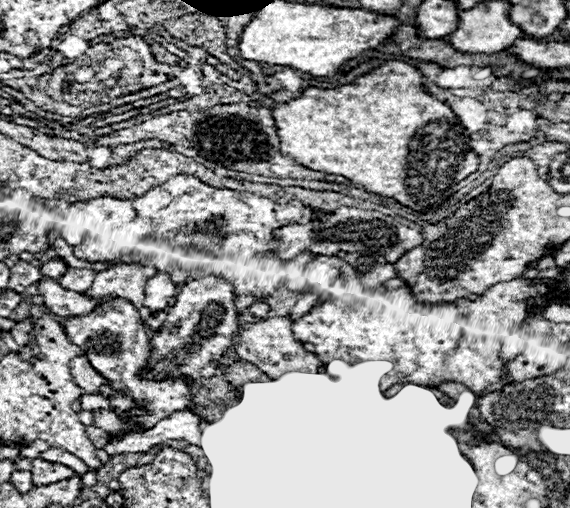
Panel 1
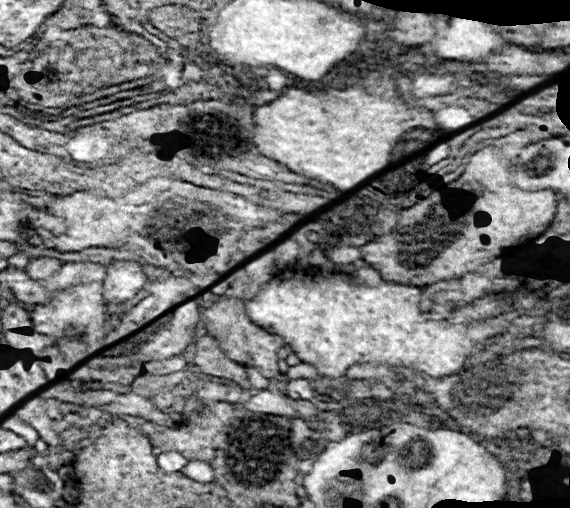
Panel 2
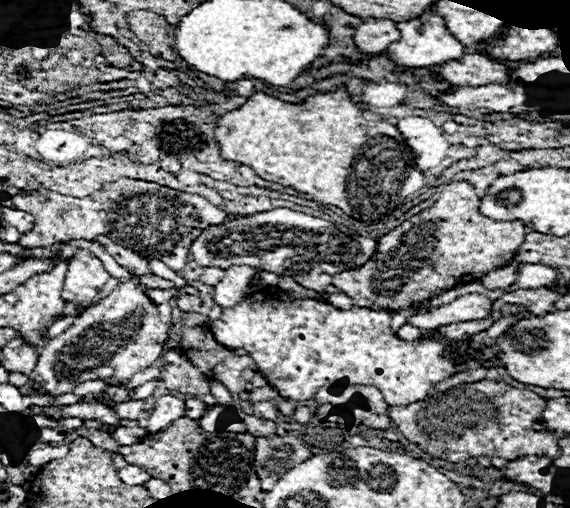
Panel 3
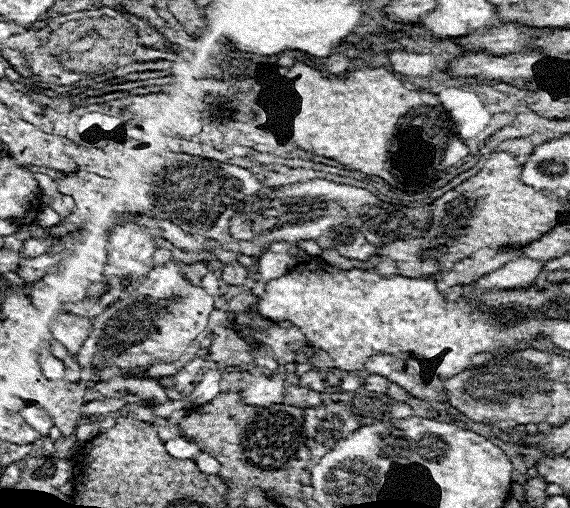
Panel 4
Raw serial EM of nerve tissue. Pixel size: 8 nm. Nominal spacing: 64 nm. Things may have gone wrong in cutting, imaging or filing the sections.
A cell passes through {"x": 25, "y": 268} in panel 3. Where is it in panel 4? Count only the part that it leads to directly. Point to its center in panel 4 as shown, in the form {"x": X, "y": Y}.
{"x": 33, "y": 269}

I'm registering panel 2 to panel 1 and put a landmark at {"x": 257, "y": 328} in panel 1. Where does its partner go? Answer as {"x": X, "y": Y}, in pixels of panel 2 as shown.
{"x": 215, "y": 308}

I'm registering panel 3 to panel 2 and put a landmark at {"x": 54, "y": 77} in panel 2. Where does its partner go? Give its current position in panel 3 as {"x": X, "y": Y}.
{"x": 26, "y": 75}

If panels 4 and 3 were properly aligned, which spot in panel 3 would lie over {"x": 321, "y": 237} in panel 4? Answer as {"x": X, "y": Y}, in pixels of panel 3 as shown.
{"x": 276, "y": 266}

